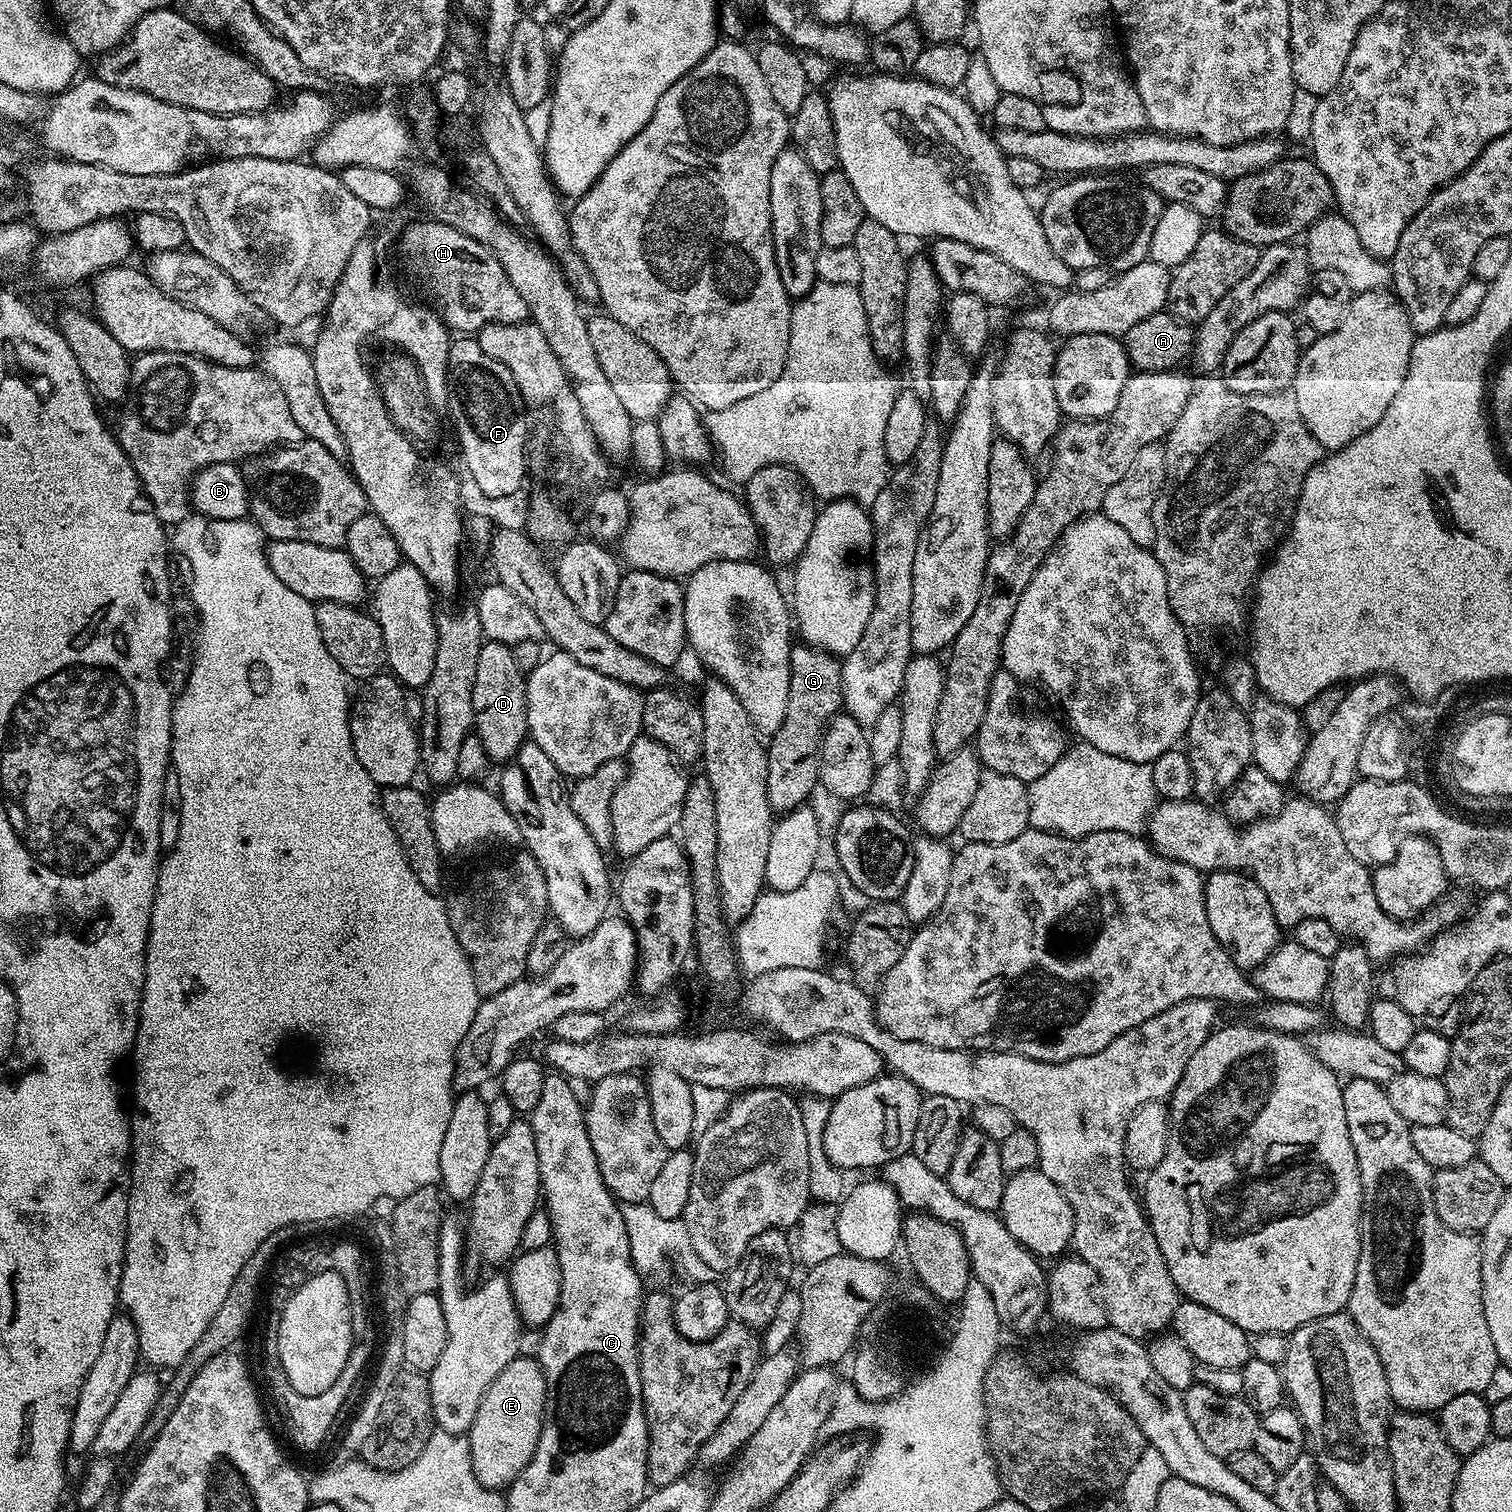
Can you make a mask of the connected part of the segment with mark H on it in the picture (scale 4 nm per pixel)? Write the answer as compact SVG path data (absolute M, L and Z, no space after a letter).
M423 219L414 221L401 234L400 252L453 333L475 334L487 324L522 324L529 319L522 294L514 290L506 270L502 270L502 262L490 249L440 220Z

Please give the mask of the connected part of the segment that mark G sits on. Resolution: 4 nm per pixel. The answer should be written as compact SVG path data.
M797 643L790 654L790 698L786 698L786 718L782 726L771 733L766 744L766 798L773 813L783 814L801 807L820 782L820 743L824 729L832 717L841 711L844 703L841 661L813 648L811 644Z

